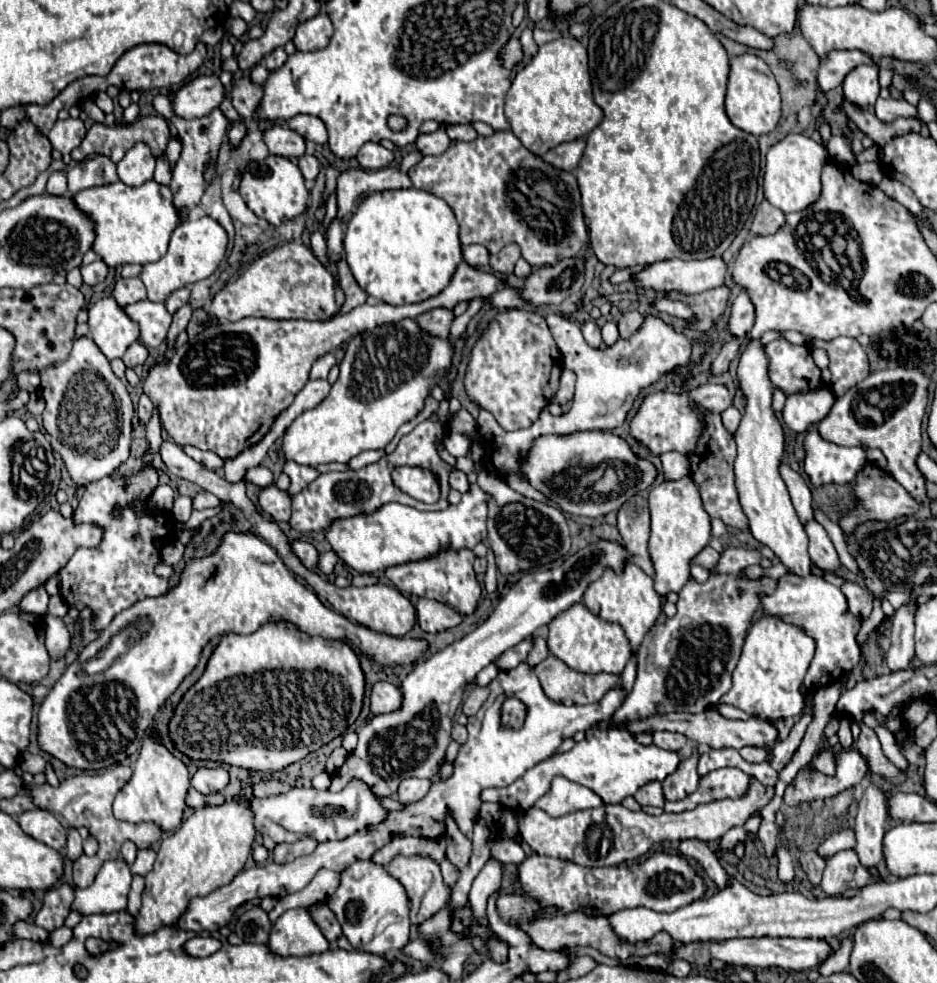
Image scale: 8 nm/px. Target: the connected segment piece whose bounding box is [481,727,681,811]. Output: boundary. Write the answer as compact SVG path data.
M591 727L585 731L585 739L575 743L575 747L563 755L553 755L535 767L531 767L519 781L511 785L511 795L481 795L483 801L493 801L509 809L527 811L531 809L539 797L543 797L551 785L555 775L563 775L569 781L575 781L593 793L597 793L603 803L621 803L627 795L633 795L639 787L649 781L663 781L679 767L679 753L665 751L657 745L641 745L635 737L625 729L599 729Z

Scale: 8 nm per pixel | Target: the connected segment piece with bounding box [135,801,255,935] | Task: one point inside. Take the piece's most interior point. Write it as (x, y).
(213, 844)

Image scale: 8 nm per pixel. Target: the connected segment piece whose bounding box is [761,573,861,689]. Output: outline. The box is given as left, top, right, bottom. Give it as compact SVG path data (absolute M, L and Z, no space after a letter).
M789 573L779 579L779 587L773 595L761 595L761 603L763 603L765 613L777 615L787 623L803 627L815 639L815 643L817 643L815 657L805 675L807 687L811 687L811 689L827 687L827 685L839 681L845 673L849 673L859 663L861 651L855 643L855 635L859 631L861 621L859 621L859 617L855 617L849 611L847 597L843 595L841 587L831 585L815 575L797 577L797 575Z

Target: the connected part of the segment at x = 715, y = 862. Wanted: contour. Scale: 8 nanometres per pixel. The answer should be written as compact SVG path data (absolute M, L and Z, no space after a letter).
M695 839L681 841L679 853L681 853L683 857L695 859L695 861L707 871L707 875L717 883L717 887L725 887L727 871L721 867L715 851L713 851L705 841L695 841Z

